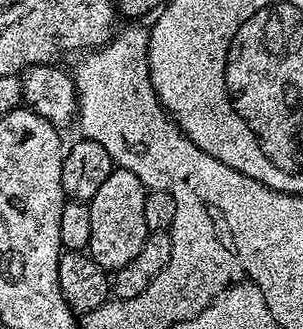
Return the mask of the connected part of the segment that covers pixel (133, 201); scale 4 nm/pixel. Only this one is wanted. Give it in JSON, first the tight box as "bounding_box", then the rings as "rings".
{"bounding_box":[87,169,149,273],"rings":[[[113,169],[110,177],[98,188],[98,193],[88,203],[90,209],[90,245],[87,254],[105,271],[114,273],[127,265],[142,249],[149,229],[146,225],[146,197],[144,183],[134,173]]]}

